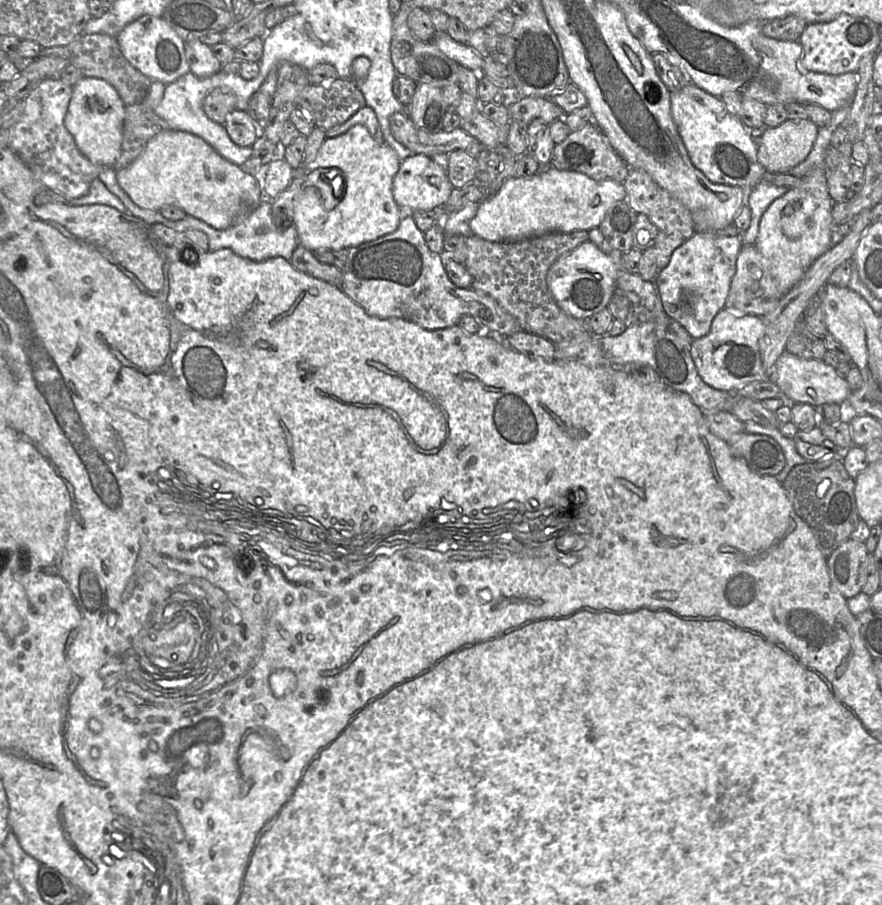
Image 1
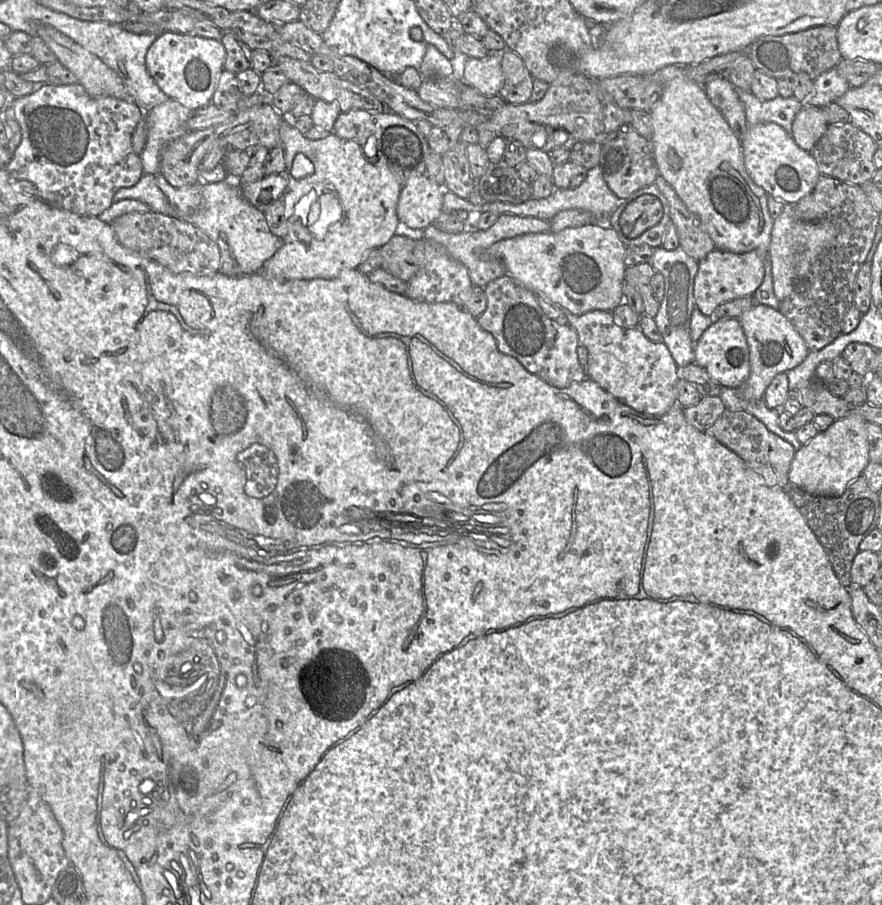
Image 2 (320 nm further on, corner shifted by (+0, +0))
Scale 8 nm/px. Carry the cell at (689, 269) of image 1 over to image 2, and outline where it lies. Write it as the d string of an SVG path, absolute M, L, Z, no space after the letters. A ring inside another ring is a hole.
M715 248L705 258L698 261L698 271L694 280L693 296L695 306L706 316L713 316L723 303L738 298L753 296L764 278L762 255L755 250L733 253Z

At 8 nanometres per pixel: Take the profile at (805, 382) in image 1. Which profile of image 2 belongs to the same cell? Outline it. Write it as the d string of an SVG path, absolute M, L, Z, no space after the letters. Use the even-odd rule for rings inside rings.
M755 304L738 318L749 346L750 374L746 382L737 389L750 401L763 399L766 388L773 378L801 364L809 353L802 336L792 323L779 311L772 307Z

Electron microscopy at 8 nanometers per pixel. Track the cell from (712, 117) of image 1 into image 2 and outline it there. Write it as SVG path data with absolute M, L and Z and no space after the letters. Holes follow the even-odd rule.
M775 123L750 125L739 138L749 176L768 195L795 204L813 190L821 175L817 163L811 153L801 149L782 127Z

